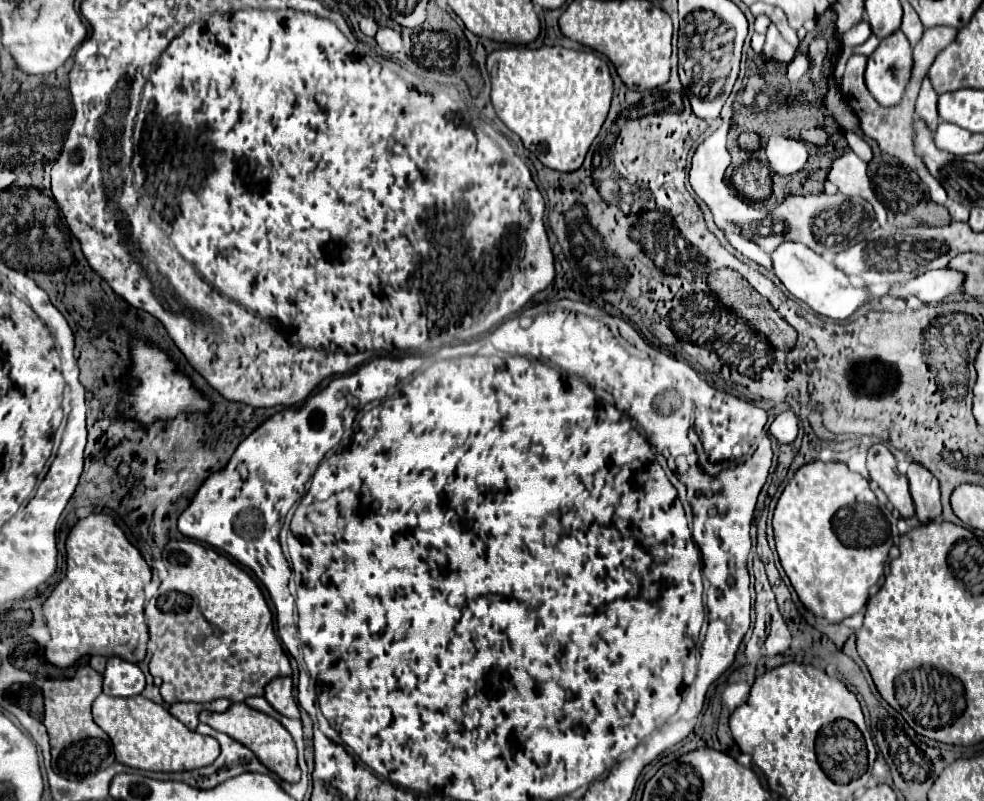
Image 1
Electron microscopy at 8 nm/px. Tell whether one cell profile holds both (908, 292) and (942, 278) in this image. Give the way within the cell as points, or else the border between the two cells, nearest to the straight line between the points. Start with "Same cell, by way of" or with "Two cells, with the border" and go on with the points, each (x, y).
Same cell, by way of (925, 285)

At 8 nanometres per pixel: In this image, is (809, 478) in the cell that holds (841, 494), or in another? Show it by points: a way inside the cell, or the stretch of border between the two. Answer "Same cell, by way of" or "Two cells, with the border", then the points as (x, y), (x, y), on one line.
Same cell, by way of (823, 490)

